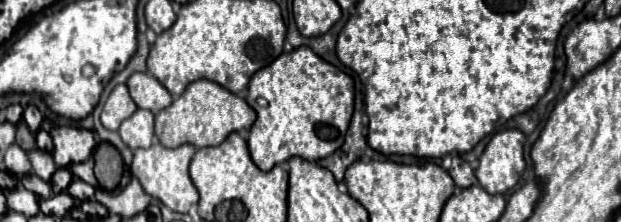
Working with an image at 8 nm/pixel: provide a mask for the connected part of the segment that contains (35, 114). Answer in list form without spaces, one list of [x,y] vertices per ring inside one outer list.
[[[27,105],[27,109],[23,111],[23,119],[25,119],[25,123],[31,127],[31,131],[37,131],[37,129],[41,127],[41,121],[43,121],[39,109],[33,107],[33,105]]]

